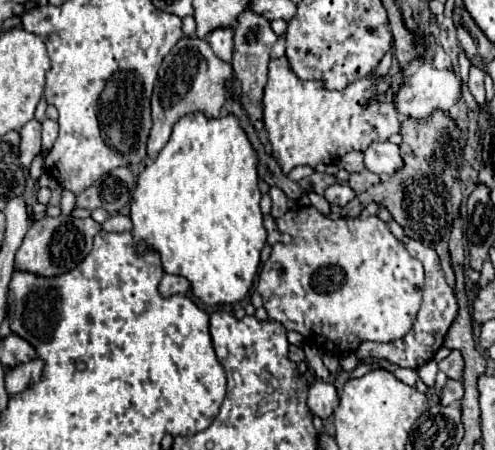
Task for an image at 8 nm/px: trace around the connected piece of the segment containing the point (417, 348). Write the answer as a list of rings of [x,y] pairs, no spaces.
[[[410,240],[405,246],[410,255],[416,257],[418,261],[422,261],[426,281],[424,282],[424,291],[422,291],[422,305],[420,305],[416,321],[412,325],[412,331],[408,331],[402,339],[396,339],[396,341],[390,341],[390,343],[364,341],[358,347],[356,357],[360,361],[364,361],[368,357],[372,357],[372,359],[386,359],[386,361],[390,361],[392,365],[398,365],[398,367],[418,369],[426,361],[430,361],[434,357],[434,353],[442,347],[444,335],[446,335],[448,327],[452,325],[452,321],[454,321],[454,317],[458,313],[458,305],[456,305],[454,291],[448,287],[448,283],[444,279],[444,271],[440,267],[440,259],[438,259],[433,247],[416,240]]]

